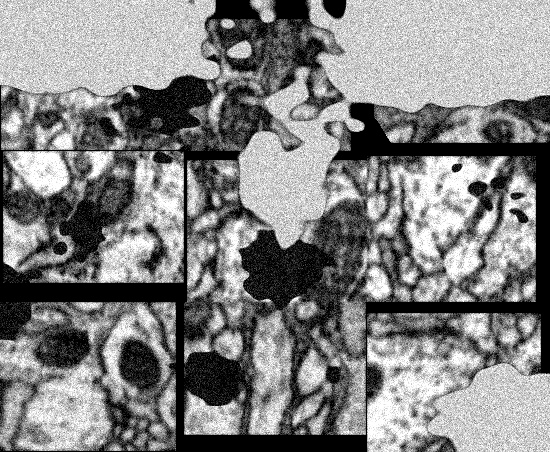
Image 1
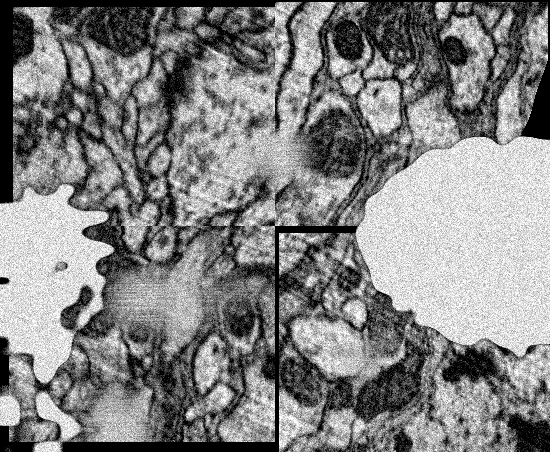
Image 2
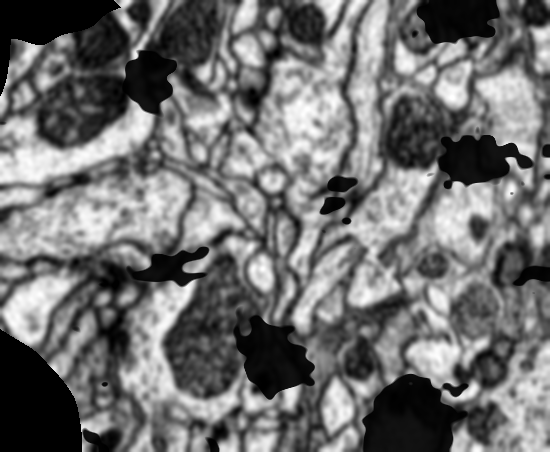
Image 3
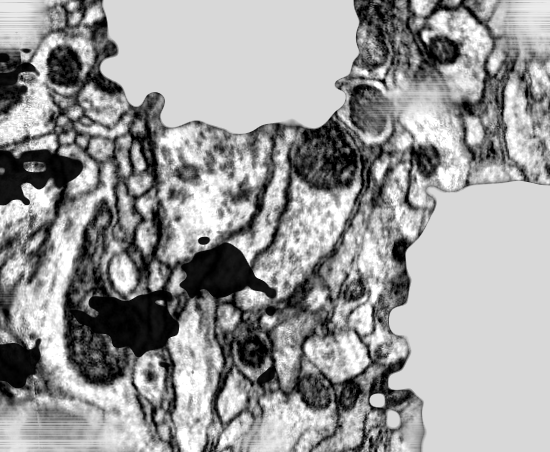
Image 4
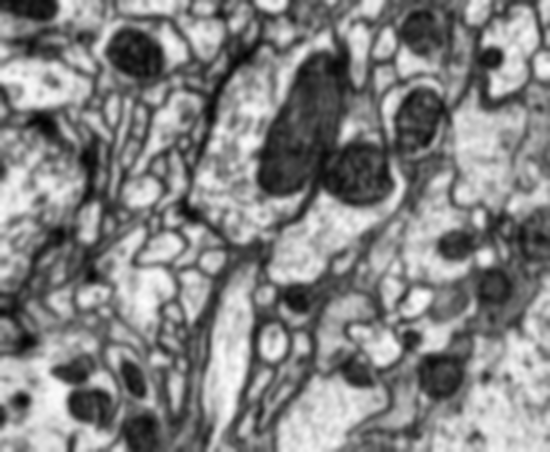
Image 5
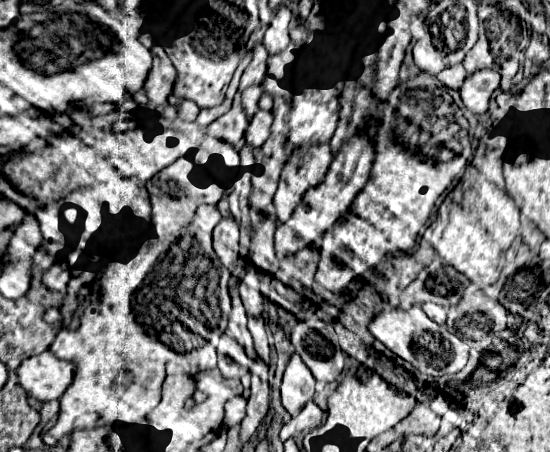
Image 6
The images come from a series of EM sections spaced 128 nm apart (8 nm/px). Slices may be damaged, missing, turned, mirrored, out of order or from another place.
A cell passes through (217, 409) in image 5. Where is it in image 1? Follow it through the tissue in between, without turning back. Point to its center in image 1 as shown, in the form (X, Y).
(463, 261)

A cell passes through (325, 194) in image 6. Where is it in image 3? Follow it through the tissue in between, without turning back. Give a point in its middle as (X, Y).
(332, 267)

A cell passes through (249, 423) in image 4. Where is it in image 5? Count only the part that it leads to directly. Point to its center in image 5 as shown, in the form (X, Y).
(262, 381)

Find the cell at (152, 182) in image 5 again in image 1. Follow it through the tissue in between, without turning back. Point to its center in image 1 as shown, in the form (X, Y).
(375, 207)

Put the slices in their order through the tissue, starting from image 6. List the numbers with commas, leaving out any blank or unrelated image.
6, 3, 2, 4, 1, 5

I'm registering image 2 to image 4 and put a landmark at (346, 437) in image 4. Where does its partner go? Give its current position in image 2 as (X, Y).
(332, 438)

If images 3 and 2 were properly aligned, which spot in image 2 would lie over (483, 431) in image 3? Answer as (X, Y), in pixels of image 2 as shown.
(369, 411)

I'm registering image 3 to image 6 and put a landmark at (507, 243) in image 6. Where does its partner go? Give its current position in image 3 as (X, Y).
(491, 209)

